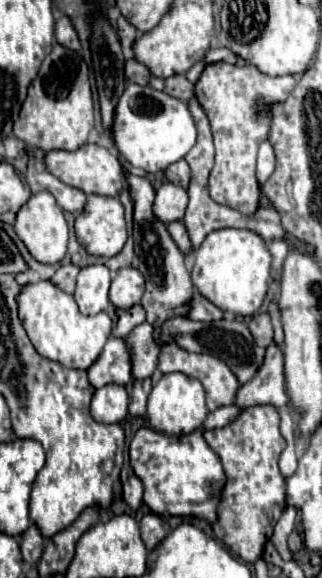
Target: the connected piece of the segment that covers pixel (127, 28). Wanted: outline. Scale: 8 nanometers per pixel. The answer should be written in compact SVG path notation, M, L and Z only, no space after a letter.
M124 16L118 18L116 26L118 26L118 36L120 36L120 42L122 42L124 54L126 54L126 58L130 58L130 46L132 46L132 42L136 40L138 32L136 32L136 28L134 28Z

